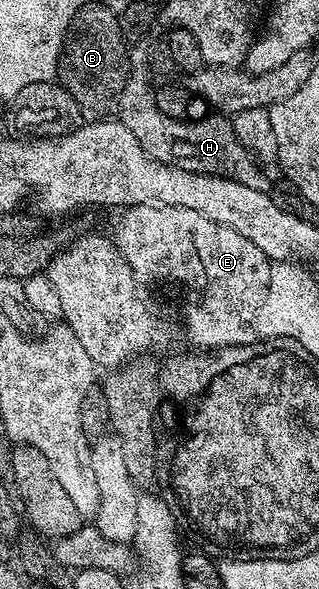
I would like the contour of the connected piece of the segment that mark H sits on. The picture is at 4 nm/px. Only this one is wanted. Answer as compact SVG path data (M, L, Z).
M146 59L130 65L127 81L119 95L117 118L137 138L147 154L162 164L171 164L181 170L204 172L210 176L224 176L241 182L241 186L253 186L253 190L268 191L269 177L263 171L255 155L240 142L235 125L226 115L211 114L205 120L174 120L159 108L157 91L151 85L153 73Z

